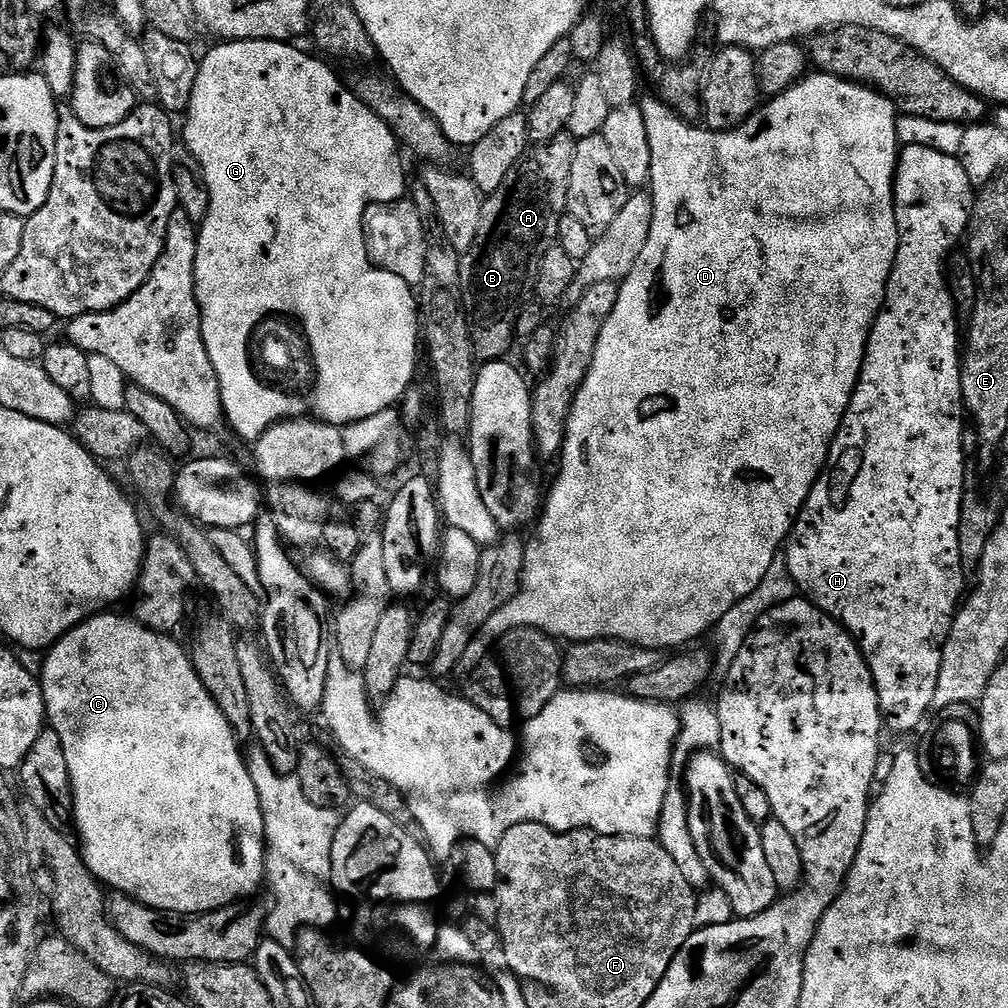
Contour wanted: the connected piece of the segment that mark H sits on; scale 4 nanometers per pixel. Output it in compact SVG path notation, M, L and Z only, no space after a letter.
M912 144L899 153L896 162L896 221L898 222L898 254L888 279L888 289L884 295L884 306L872 324L872 333L868 336L868 345L864 351L864 365L856 383L854 394L850 398L848 412L842 418L836 440L828 452L828 463L824 471L816 479L816 485L796 519L792 533L786 541L786 555L790 574L794 578L797 589L826 615L837 620L849 632L852 639L860 645L860 653L868 663L872 672L872 680L876 683L876 693L880 699L880 711L886 717L886 724L892 728L901 728L908 732L916 728L924 720L928 708L933 707L934 690L938 686L938 674L942 666L944 643L952 629L952 619L956 617L958 605L962 600L964 588L964 572L966 566L962 562L962 554L958 546L958 530L960 529L960 511L964 501L964 433L966 431L966 413L962 398L962 382L960 381L960 362L962 359L962 336L956 333L956 312L958 305L952 298L949 277L944 277L944 263L948 255L956 248L956 243L965 239L968 231L968 219L972 217L972 201L974 199L974 181L966 174L964 164L955 155L947 156L936 148L927 148L924 144Z

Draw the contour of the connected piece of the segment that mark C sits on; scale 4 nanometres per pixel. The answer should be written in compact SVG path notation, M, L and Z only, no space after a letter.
M97 614L84 621L83 624L76 628L71 628L63 636L63 638L51 648L47 649L44 660L44 673L39 673L38 679L40 688L44 691L44 711L46 713L47 723L50 725L51 731L58 734L58 738L62 742L62 750L66 750L66 766L70 766L70 780L72 782L72 806L74 809L74 828L80 831L79 847L82 849L82 855L86 866L92 871L93 876L100 881L101 885L107 886L113 893L129 896L134 898L140 904L145 904L148 908L153 908L159 912L175 914L177 916L201 916L204 912L213 912L219 908L224 908L227 904L235 904L243 901L245 898L252 898L256 891L265 883L265 834L264 834L264 815L262 814L262 806L258 798L258 790L254 786L254 782L248 773L248 765L246 763L245 753L240 753L242 748L241 741L236 739L236 734L230 722L227 721L226 715L216 705L215 698L208 692L206 686L199 678L196 672L196 665L193 664L191 655L184 650L178 641L172 640L171 635L155 632L150 630L144 624L139 624L134 618L128 620L124 616L108 616L112 614Z

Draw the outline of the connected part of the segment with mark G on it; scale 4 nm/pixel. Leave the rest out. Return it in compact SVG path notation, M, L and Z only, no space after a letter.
M230 40L230 41L227 41L227 42L220 42L220 43L217 43L217 45L218 45L218 46L217 46L217 48L212 48L212 49L210 49L210 50L209 50L209 52L208 52L208 53L206 53L206 54L205 54L205 56L204 56L204 58L203 58L203 56L202 56L202 59L201 59L201 60L200 60L200 61L199 61L199 68L198 68L198 70L197 70L197 81L196 81L196 82L194 82L194 90L193 90L193 94L192 94L192 97L191 97L191 98L190 98L190 100L189 100L189 104L188 104L188 109L187 109L187 111L186 111L186 118L188 118L188 121L186 121L186 122L185 122L185 124L184 124L184 140L182 140L182 144L183 144L183 147L185 147L185 148L187 148L187 149L188 149L188 151L189 151L189 152L191 152L191 153L192 153L192 156L193 156L193 158L194 158L194 159L196 159L196 162L197 162L197 164L200 164L200 165L201 165L201 166L202 166L202 170L203 170L203 171L204 171L204 177L205 177L205 178L206 178L206 182L207 182L207 183L208 183L208 193L209 193L209 194L210 194L210 206L209 206L209 207L208 207L208 217L207 217L207 218L206 218L206 219L204 219L204 220L203 220L203 222L202 222L202 223L201 223L201 224L200 224L200 225L199 225L199 228L198 228L198 239L197 239L197 241L196 241L196 301L197 301L197 302L198 302L198 306L199 306L199 307L200 307L200 329L201 329L201 330L202 330L202 338L203 338L203 339L204 339L204 345L205 345L205 346L206 346L206 350L207 350L207 351L208 351L208 353L209 353L209 354L210 354L210 360L211 360L211 362L212 362L212 365L213 365L213 366L214 366L214 370L215 370L215 371L216 371L216 373L217 373L217 374L218 374L218 382L219 382L219 383L220 383L220 393L221 393L221 394L222 394L222 406L223 406L223 407L224 407L224 418L225 418L225 421L226 421L226 424L227 424L227 427L229 427L229 426L230 426L230 427L232 427L232 428L233 428L233 430L234 430L234 431L236 431L236 432L237 432L237 434L238 434L238 435L240 435L240 436L241 436L241 438L242 438L242 439L244 439L244 440L249 440L249 442L255 442L255 441L257 441L257 440L259 440L259 439L260 439L260 436L261 436L261 435L262 435L262 434L263 434L263 432L264 432L264 431L266 431L266 429L268 429L268 428L270 428L270 427L272 427L272 425L273 425L273 424L279 424L279 423L280 423L280 421L282 421L282 420L291 420L291 419L293 419L293 418L300 418L300 417L303 417L303 416L304 416L304 415L305 415L305 413L304 413L304 412L303 412L303 410L302 410L302 409L300 409L300 404L296 404L296 402L295 402L295 401L285 401L285 400L284 400L284 399L283 399L283 397L282 397L282 396L280 396L280 395L277 395L277 394L275 394L275 392L267 392L267 391L266 391L266 389L264 389L264 388L260 388L260 384L256 384L256 380L252 380L252 372L248 372L248 360L245 360L245 357L246 357L246 352L247 352L247 343L248 343L248 328L252 328L252 324L256 324L256 319L257 319L257 317L259 317L259 316L264 316L264 312L272 312L272 307L274 307L274 308L276 308L276 309L278 309L278 310L283 310L283 312L289 312L289 311L291 311L291 310L294 310L294 309L298 309L298 311L299 311L299 312L301 312L301 313L303 313L303 314L304 314L304 316L305 316L305 317L306 317L306 318L307 318L307 321L308 321L308 323L309 323L309 325L308 325L308 328L309 328L309 330L310 330L310 334L311 334L311 335L313 335L313 337L314 337L314 341L313 341L313 344L316 344L316 354L317 354L317 357L318 357L318 358L319 358L319 359L321 359L321 361L322 361L322 362L321 362L321 363L320 363L320 388L316 388L316 408L315 408L315 409L314 409L314 411L312 411L312 413L311 413L311 415L312 415L312 416L313 416L313 417L315 417L315 419L318 419L318 420L323 420L323 421L324 421L324 423L325 423L325 424L335 424L335 425L337 425L337 426L347 426L347 425L350 425L350 424L354 424L354 423L357 423L357 422L358 422L358 421L360 421L360 420L362 420L362 419L366 419L366 418L370 418L370 416L371 416L371 415L376 415L376 414L378 414L378 413L379 413L379 412L380 412L380 411L386 411L386 410L388 410L388 409L395 409L395 408L396 408L396 407L397 407L397 405L399 405L399 404L400 404L400 403L401 403L401 401L403 401L403 399L404 399L404 397L405 397L405 396L407 396L407 395L408 395L408 393L409 393L409 391L410 391L410 389L411 389L411 388L412 388L412 387L413 387L413 384L412 384L412 379L414 379L414 378L415 378L415 376L416 376L416 347L417 347L417 348L418 348L418 349L419 349L419 348L420 348L420 347L421 347L421 344L422 344L422 329L421 329L421 326L420 326L420 313L419 313L419 311L418 311L418 296L417 296L417 293L416 293L416 292L415 292L415 291L414 291L414 288L413 288L413 285L411 285L411 284L407 284L407 283L406 283L406 282L402 282L402 278L398 278L398 277L397 277L397 276L395 276L395 275L394 275L394 274L390 274L390 273L389 273L389 272L384 272L384 271L382 271L382 269L381 269L381 268L377 268L377 267L376 267L376 265L375 265L375 264L373 264L373 263L372 263L372 261L371 261L371 260L369 260L369 259L368 259L368 246L367 246L367 242L366 242L366 241L365 241L365 240L364 240L364 238L363 238L363 235L362 235L362 213L364 213L364 211L365 211L365 210L366 210L366 209L368 209L368 207L369 207L369 205L372 205L372 204L391 204L391 203L392 203L392 201L393 201L393 199L394 199L394 198L396 198L396 197L399 197L399 196L400 196L400 195L401 195L401 192L400 192L400 152L401 152L401 149L400 149L400 148L399 148L399 147L398 147L398 141L397 141L397 139L396 139L396 133L395 133L395 132L393 132L393 131L392 131L392 129L391 129L391 128L389 128L389 126L388 126L388 124L387 124L387 122L385 122L385 121L384 121L384 120L383 120L383 119L382 119L382 118L378 118L378 114L374 114L374 113L373 113L373 112L372 112L372 111L371 111L371 110L369 110L369 109L368 109L368 107L366 107L366 105L364 105L364 103L362 103L362 102L361 102L361 101L360 101L360 98L359 98L359 96L357 96L357 95L356 95L356 93L355 93L355 91L353 91L353 89L352 89L352 88L351 88L351 87L349 87L349 85L348 85L348 88L347 88L347 86L346 86L346 85L344 85L344 84L343 84L343 82L342 82L342 81L340 81L340 80L339 80L339 78L338 78L338 77L336 77L336 76L335 76L335 74L334 74L334 73L332 73L332 72L331 72L331 70L330 70L330 69L328 69L328 68L327 68L327 66L326 66L326 65L324 65L324 64L323 64L323 62L324 62L324 63L325 63L325 61L324 61L324 60L323 60L323 59L320 59L320 60L321 60L321 61L320 61L320 60L315 60L315 58L314 58L314 57L312 57L312 56L307 56L307 54L306 54L306 53L304 53L304 52L303 52L303 50L302 50L302 49L300 49L300 48L295 48L295 47L296 47L296 46L297 46L297 45L296 45L296 44L295 44L295 43L292 43L292 42L285 42L285 41L283 41L283 40Z

